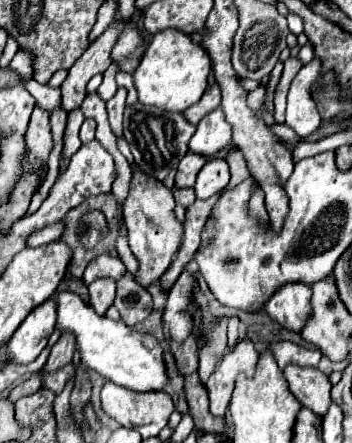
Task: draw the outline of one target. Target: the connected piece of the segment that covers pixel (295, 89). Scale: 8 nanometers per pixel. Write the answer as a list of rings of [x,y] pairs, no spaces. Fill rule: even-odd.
[[[320,60],[308,62],[292,80],[288,90],[288,110],[286,110],[286,124],[296,130],[302,140],[308,140],[312,132],[322,126],[322,118],[316,110],[316,104],[310,96],[312,84],[318,80],[322,72]]]

